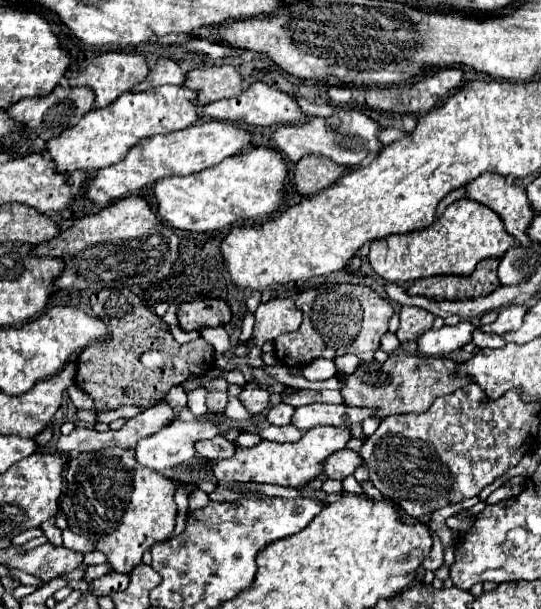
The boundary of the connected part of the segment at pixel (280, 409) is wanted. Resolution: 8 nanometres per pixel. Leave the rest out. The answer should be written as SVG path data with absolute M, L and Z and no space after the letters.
M279 402L279 404L275 404L275 406L269 408L269 412L267 412L267 420L269 420L271 424L275 424L275 426L285 426L285 424L291 422L293 412L295 412L293 406L287 406L287 404Z

